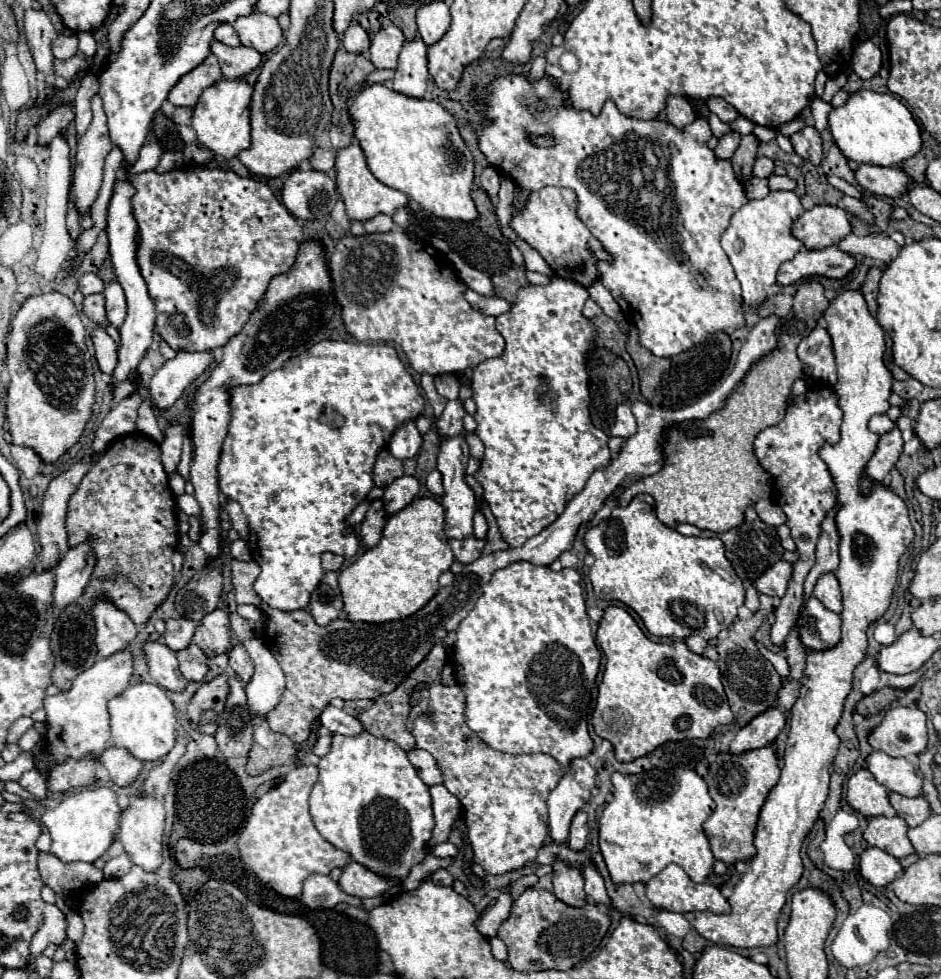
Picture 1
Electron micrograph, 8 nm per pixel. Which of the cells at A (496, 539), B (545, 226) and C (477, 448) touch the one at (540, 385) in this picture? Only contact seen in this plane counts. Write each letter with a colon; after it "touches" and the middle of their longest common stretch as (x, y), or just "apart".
A: touches (498, 527)
B: touches (572, 279)
C: touches (483, 445)

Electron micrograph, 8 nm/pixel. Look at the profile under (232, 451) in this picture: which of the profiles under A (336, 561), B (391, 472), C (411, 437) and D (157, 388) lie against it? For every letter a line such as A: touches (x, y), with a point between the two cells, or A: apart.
A: touches (329, 552)
B: touches (373, 466)
C: touches (396, 428)
D: apart

